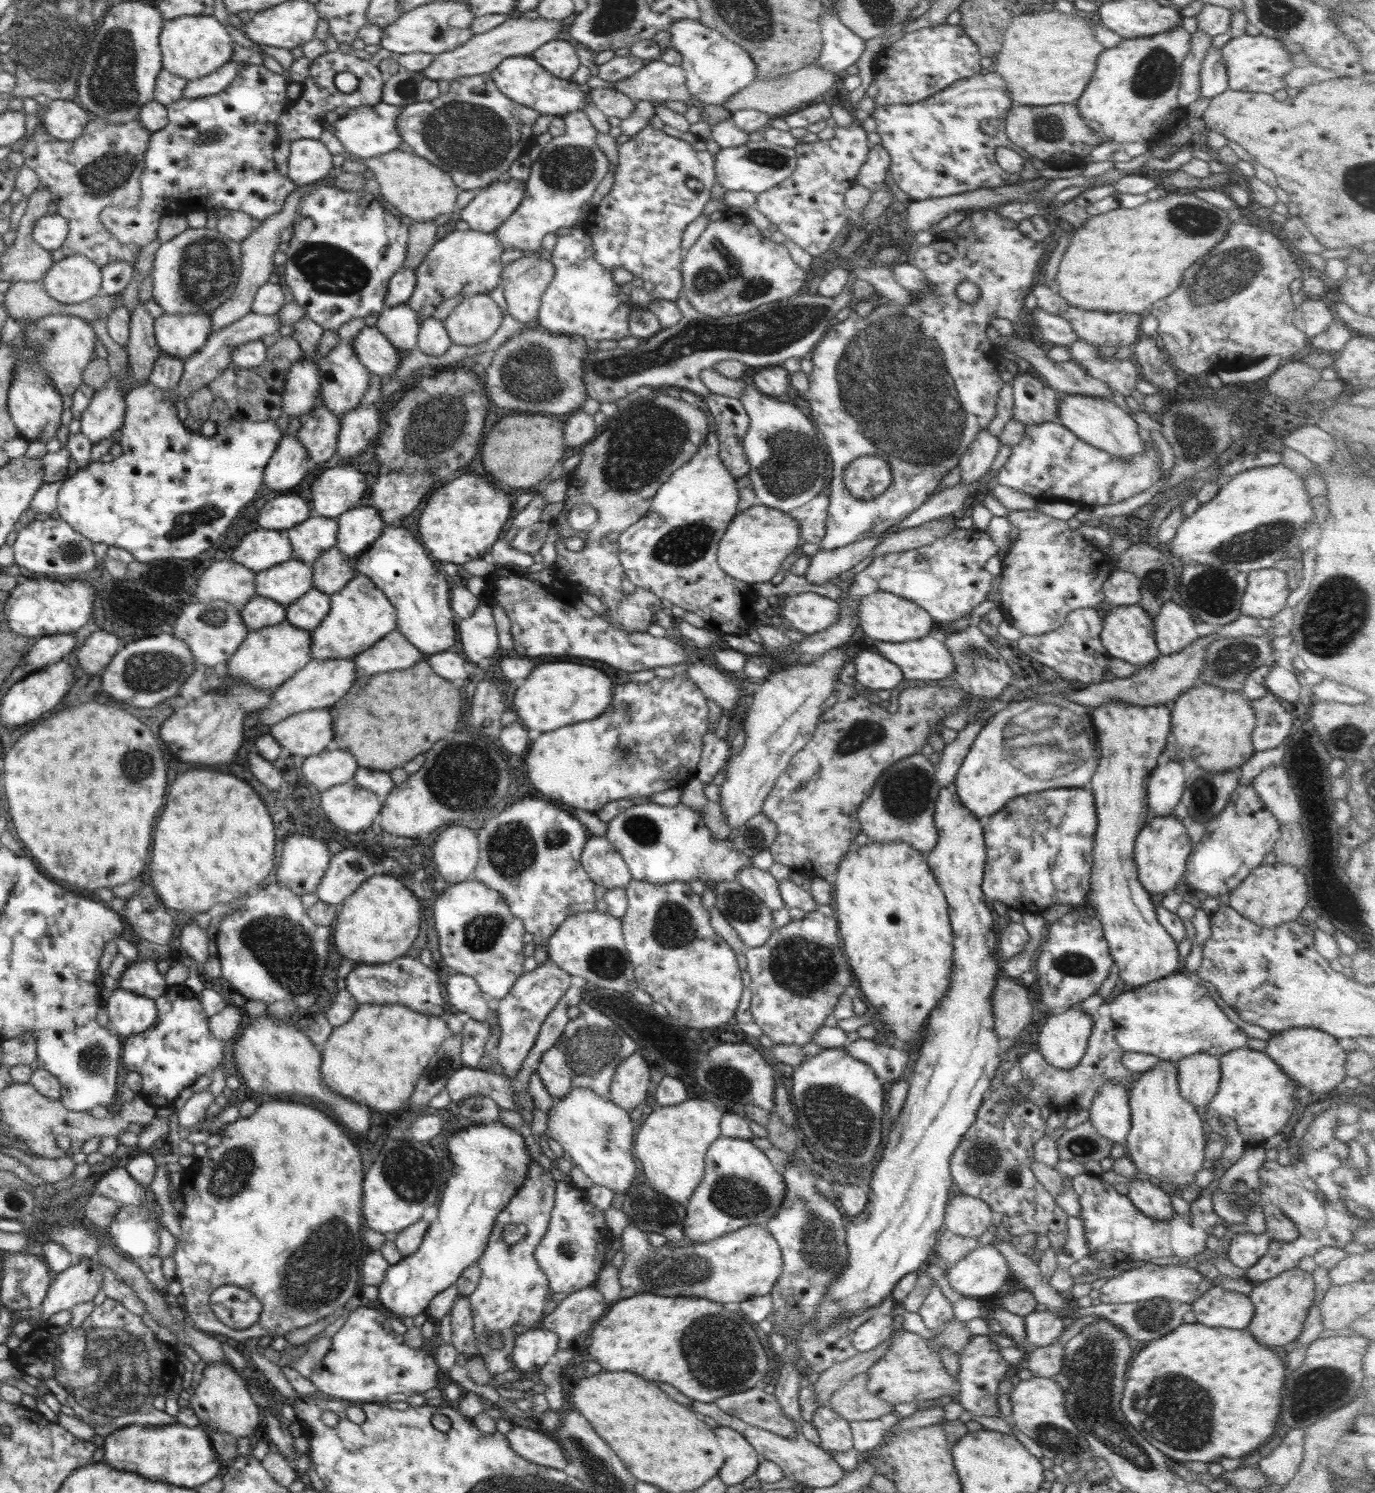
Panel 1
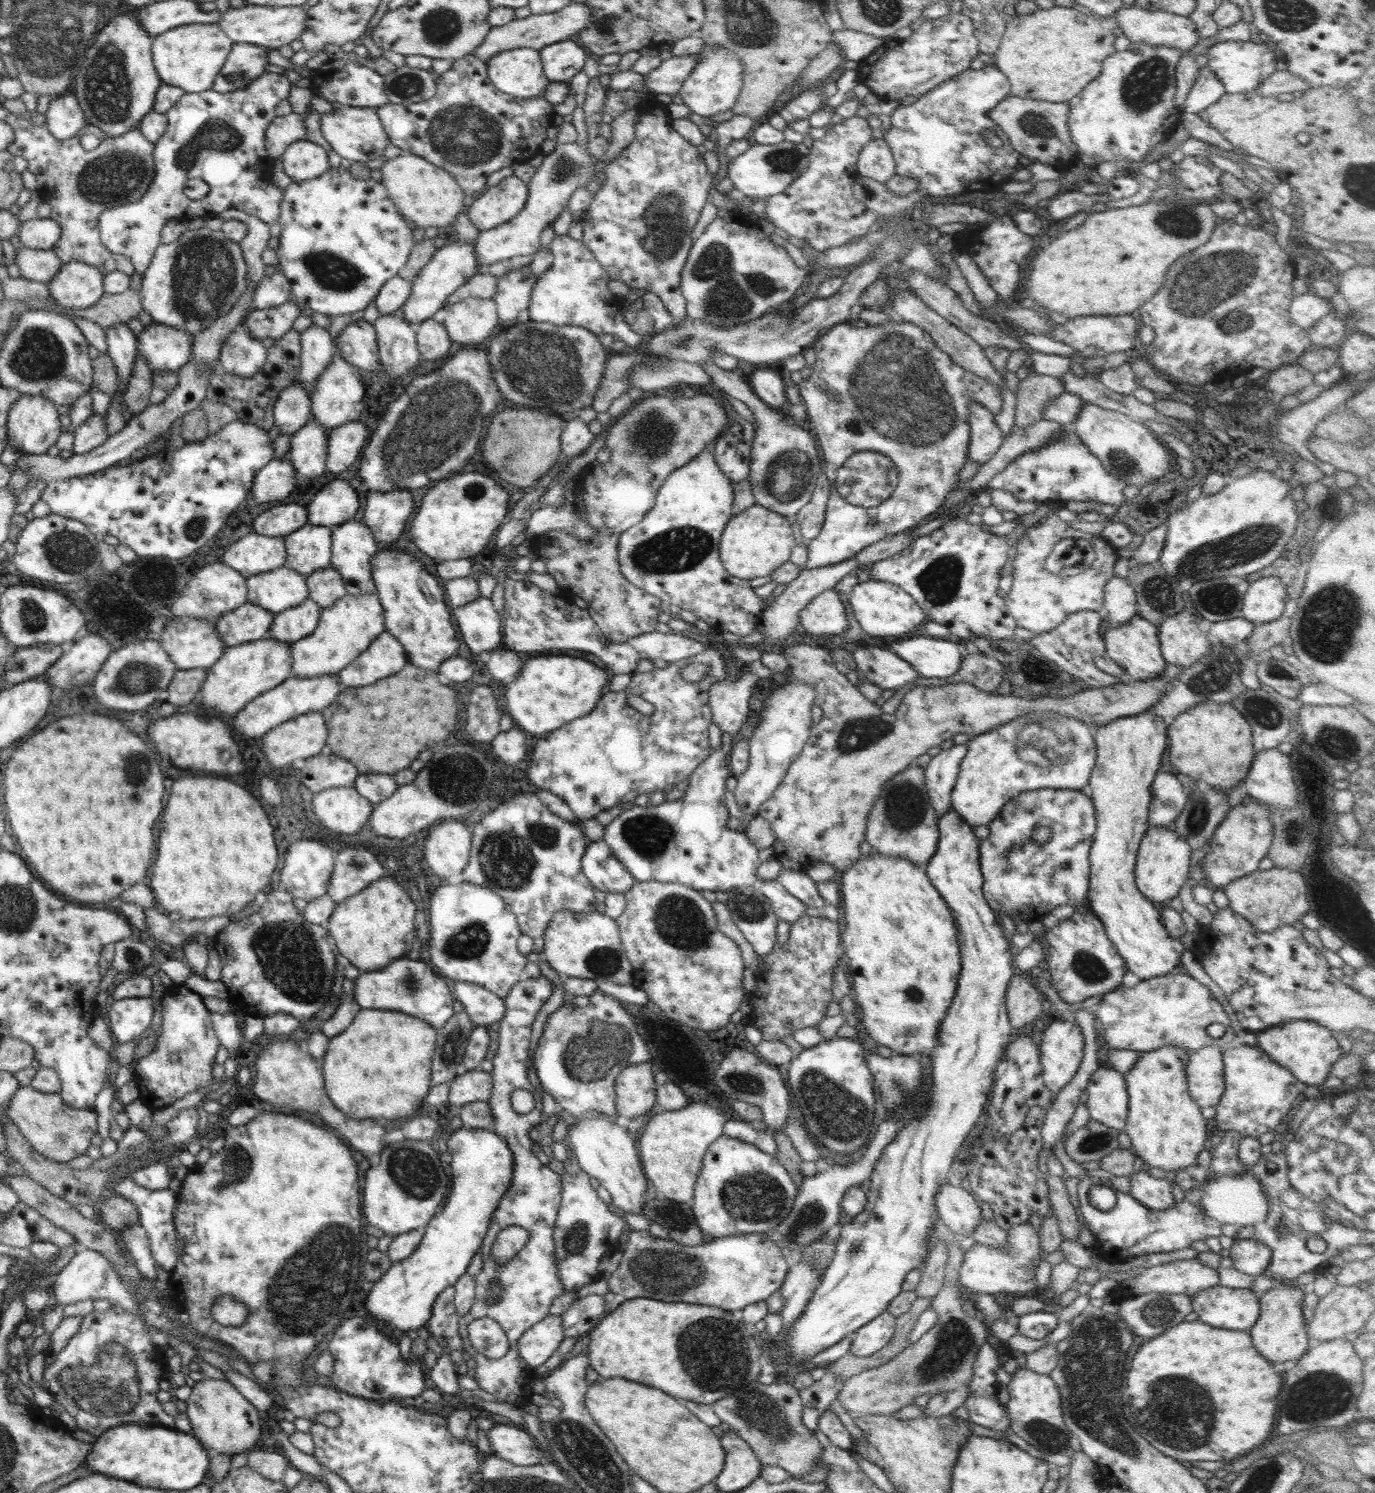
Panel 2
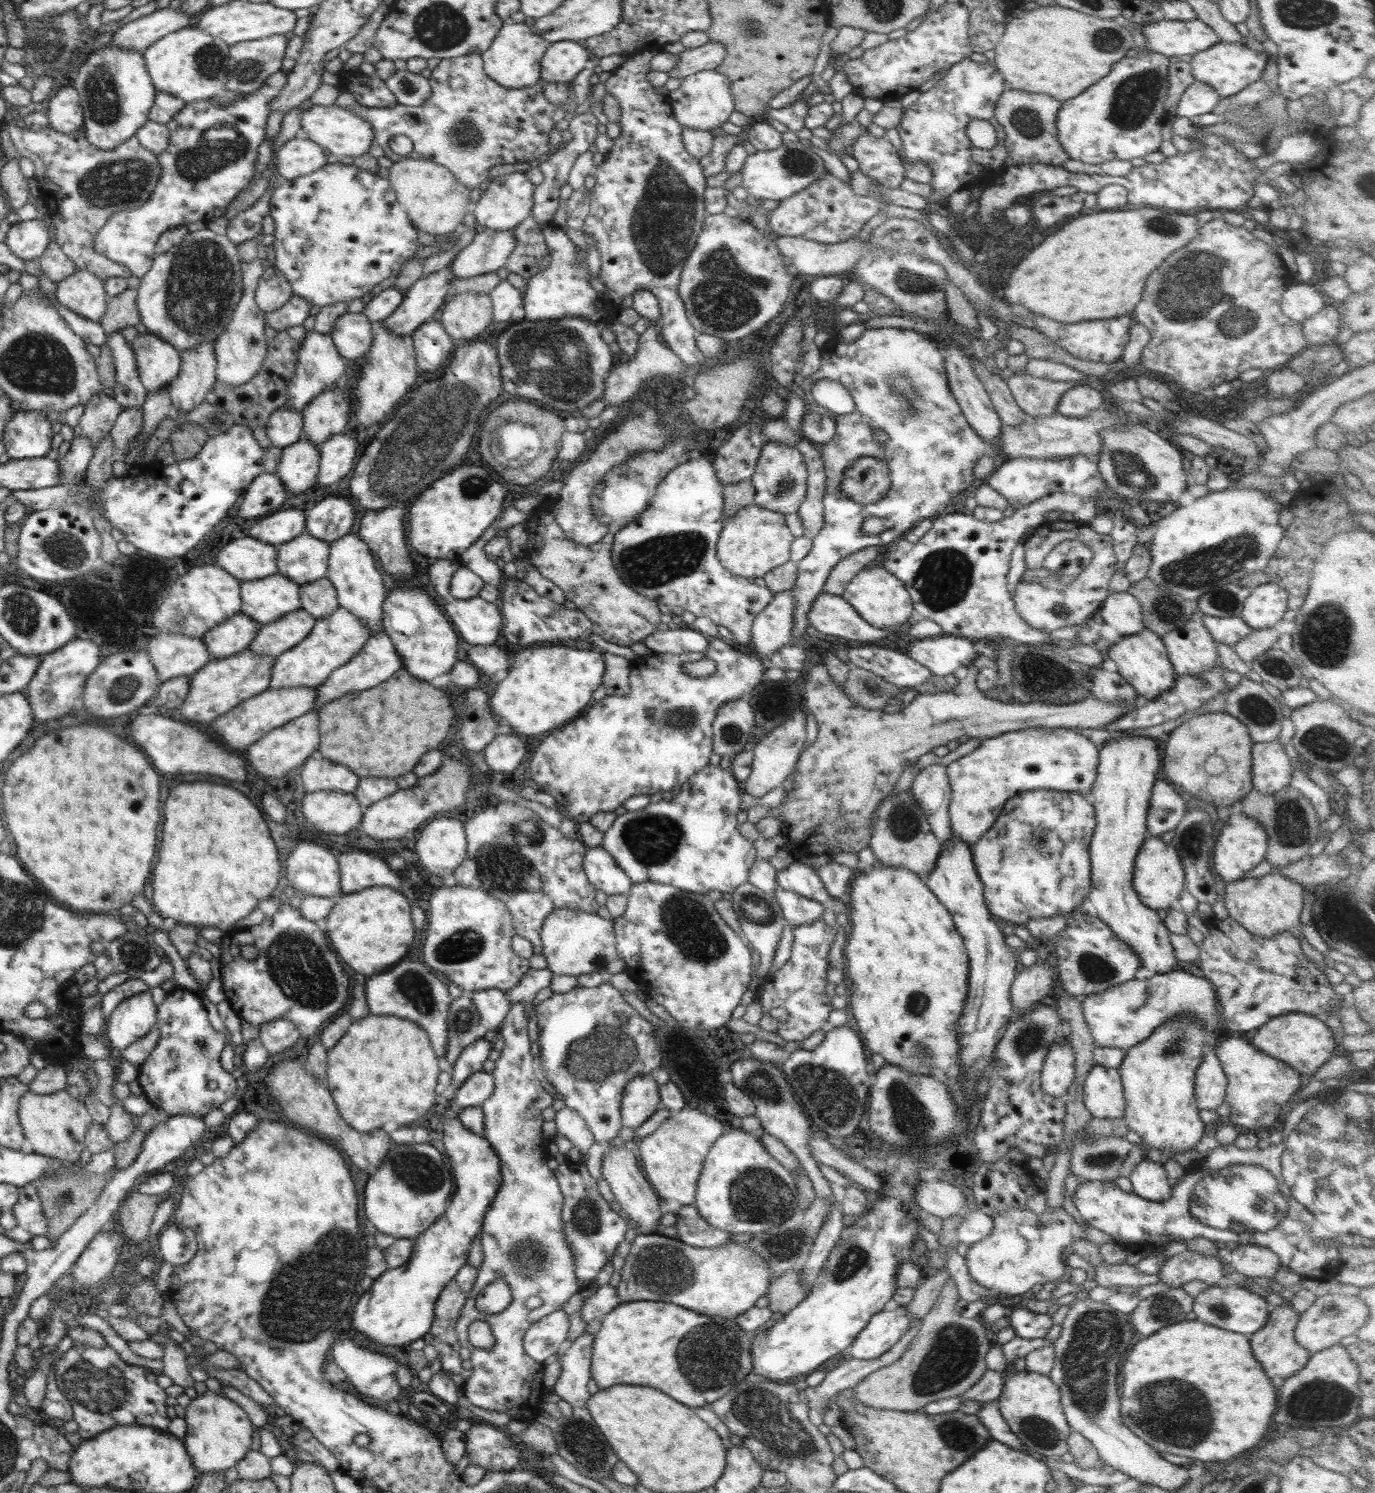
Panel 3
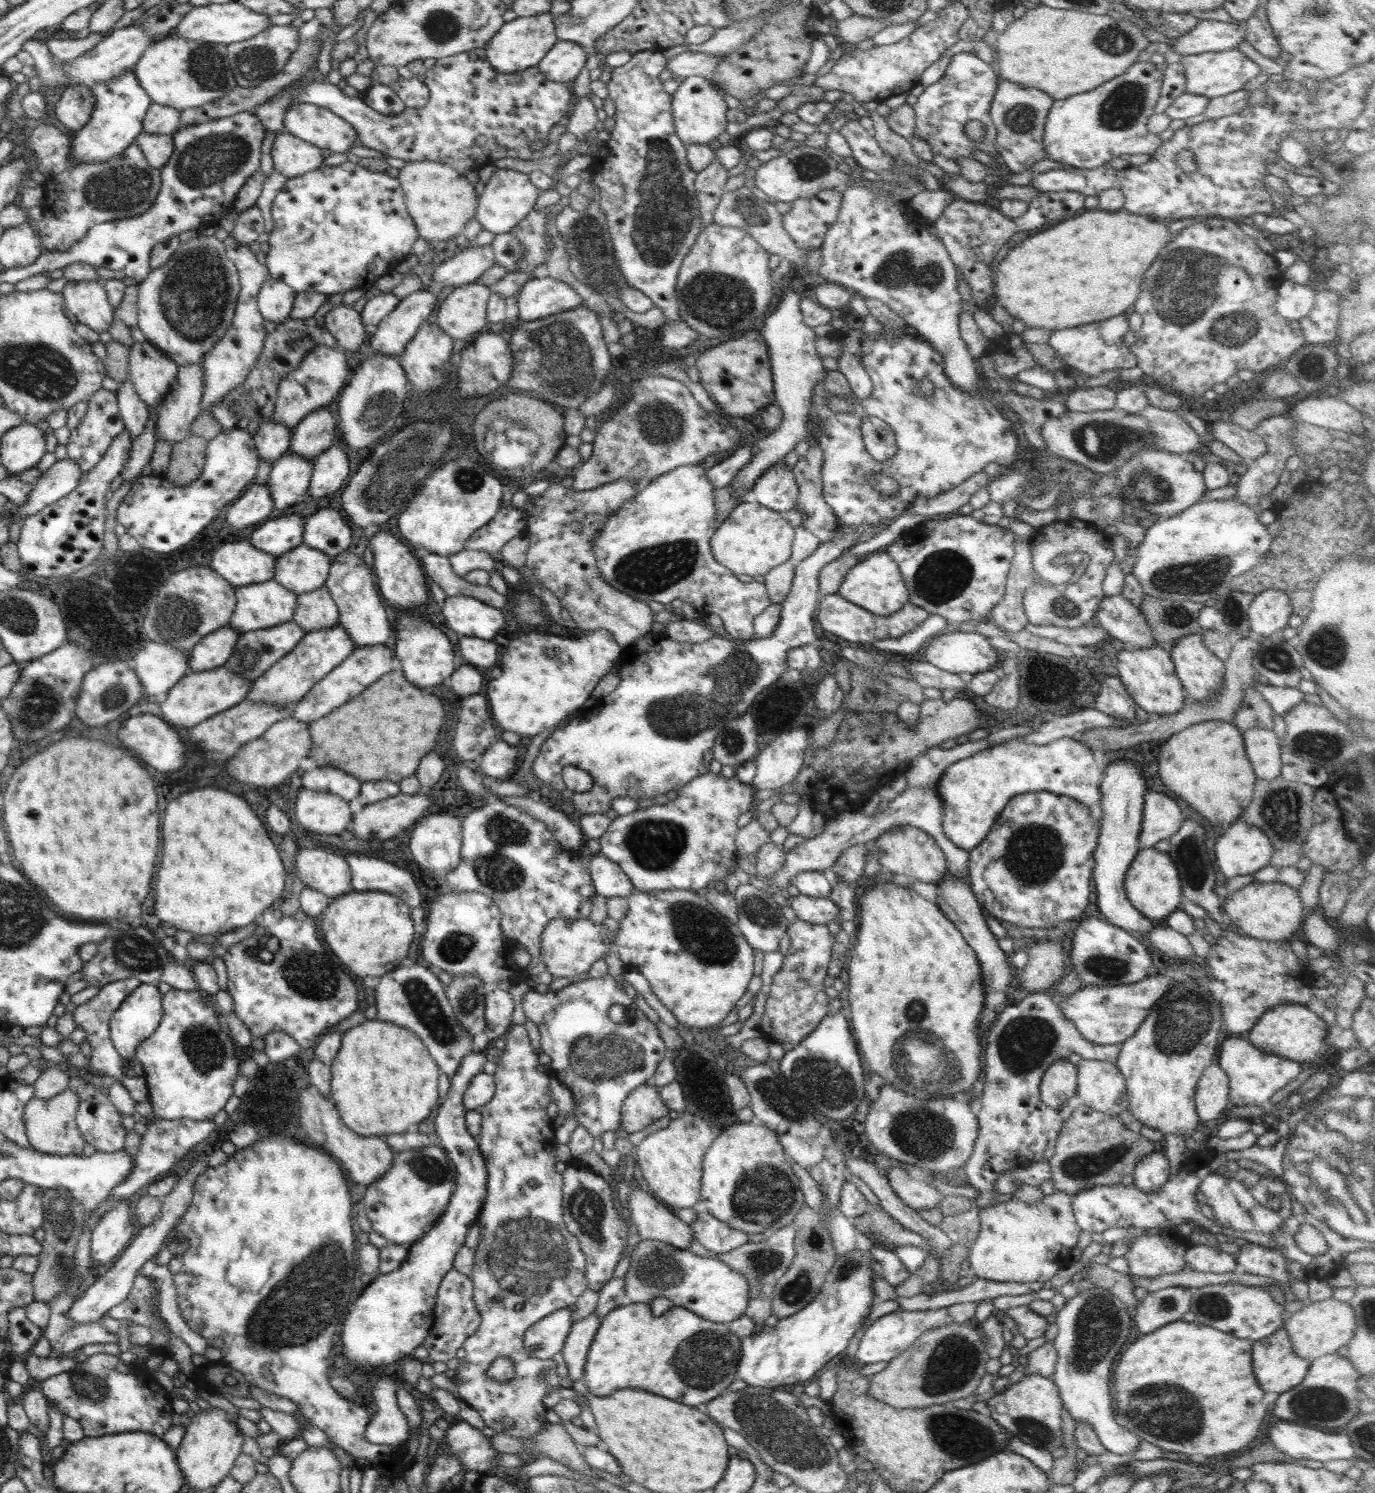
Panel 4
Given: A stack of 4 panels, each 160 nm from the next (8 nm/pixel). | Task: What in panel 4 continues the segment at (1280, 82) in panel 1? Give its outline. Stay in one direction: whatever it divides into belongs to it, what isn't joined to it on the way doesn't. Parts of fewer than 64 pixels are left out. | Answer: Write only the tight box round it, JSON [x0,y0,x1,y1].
[1180,49,1262,97]

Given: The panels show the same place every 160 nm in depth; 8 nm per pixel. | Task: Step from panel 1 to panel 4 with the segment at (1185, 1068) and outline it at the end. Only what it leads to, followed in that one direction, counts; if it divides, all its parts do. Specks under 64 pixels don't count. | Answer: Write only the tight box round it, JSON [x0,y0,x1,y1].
[1195,1062,1229,1128]

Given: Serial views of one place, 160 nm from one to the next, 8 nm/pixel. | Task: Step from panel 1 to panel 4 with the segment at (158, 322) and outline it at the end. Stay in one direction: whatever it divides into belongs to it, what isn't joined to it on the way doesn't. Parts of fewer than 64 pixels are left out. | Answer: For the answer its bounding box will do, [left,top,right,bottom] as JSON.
[129,340,177,409]

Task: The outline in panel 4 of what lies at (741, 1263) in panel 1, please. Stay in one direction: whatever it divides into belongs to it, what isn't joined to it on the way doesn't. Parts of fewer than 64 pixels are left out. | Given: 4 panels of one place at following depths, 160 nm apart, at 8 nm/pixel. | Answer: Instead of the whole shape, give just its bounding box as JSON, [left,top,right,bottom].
[624,1240,749,1324]

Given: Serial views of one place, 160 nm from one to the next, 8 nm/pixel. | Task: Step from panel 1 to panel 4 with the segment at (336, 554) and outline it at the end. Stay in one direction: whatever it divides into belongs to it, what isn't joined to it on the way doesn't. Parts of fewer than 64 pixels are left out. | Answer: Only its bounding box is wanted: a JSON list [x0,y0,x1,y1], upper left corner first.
[293,587,339,632]

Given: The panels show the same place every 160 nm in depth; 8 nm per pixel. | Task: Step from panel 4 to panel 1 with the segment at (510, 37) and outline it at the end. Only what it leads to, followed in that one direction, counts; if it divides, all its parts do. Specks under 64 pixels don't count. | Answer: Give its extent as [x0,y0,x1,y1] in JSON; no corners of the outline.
[490,55,588,118]

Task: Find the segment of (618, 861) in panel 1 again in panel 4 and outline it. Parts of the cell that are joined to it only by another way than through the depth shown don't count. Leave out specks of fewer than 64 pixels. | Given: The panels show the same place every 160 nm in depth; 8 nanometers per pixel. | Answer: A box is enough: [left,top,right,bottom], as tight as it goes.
[588,852,635,898]

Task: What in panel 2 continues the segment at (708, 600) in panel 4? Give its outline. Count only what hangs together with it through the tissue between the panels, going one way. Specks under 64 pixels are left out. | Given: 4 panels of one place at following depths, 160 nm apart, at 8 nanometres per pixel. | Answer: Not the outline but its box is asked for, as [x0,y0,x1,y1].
[618,449,764,637]

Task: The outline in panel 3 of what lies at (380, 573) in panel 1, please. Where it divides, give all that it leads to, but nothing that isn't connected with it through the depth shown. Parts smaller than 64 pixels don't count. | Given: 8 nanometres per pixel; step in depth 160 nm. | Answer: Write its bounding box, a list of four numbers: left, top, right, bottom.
[382,586,458,682]

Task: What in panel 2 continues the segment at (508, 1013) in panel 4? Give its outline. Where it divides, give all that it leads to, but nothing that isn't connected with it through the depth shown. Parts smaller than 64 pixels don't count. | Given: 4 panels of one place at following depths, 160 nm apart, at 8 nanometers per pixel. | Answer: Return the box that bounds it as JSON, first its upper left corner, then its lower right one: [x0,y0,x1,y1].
[453,981,506,1027]

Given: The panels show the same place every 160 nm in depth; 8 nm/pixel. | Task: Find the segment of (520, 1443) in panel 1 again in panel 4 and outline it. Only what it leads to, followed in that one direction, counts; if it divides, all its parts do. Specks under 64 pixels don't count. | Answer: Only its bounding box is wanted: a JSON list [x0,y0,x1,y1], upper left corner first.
[444,1421,502,1475]

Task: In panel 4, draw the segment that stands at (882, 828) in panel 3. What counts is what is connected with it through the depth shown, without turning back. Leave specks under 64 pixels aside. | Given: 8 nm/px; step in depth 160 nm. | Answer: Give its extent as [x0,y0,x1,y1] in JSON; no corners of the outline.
[875,825,948,884]

